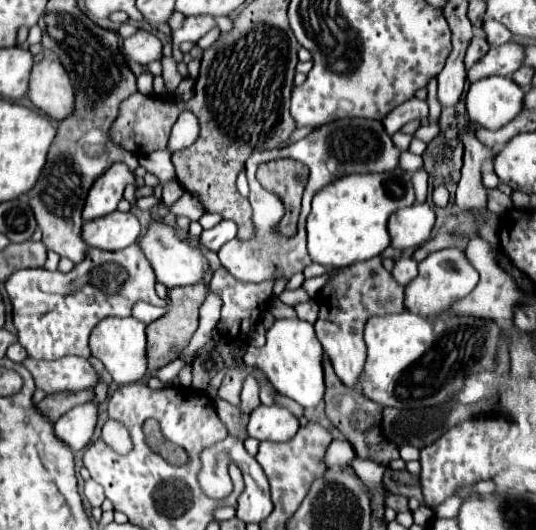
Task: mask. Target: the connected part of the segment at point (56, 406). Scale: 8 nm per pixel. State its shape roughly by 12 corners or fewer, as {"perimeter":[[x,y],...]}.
{"perimeter":[[94,388],[45,397],[37,409],[51,423],[93,399]]}

